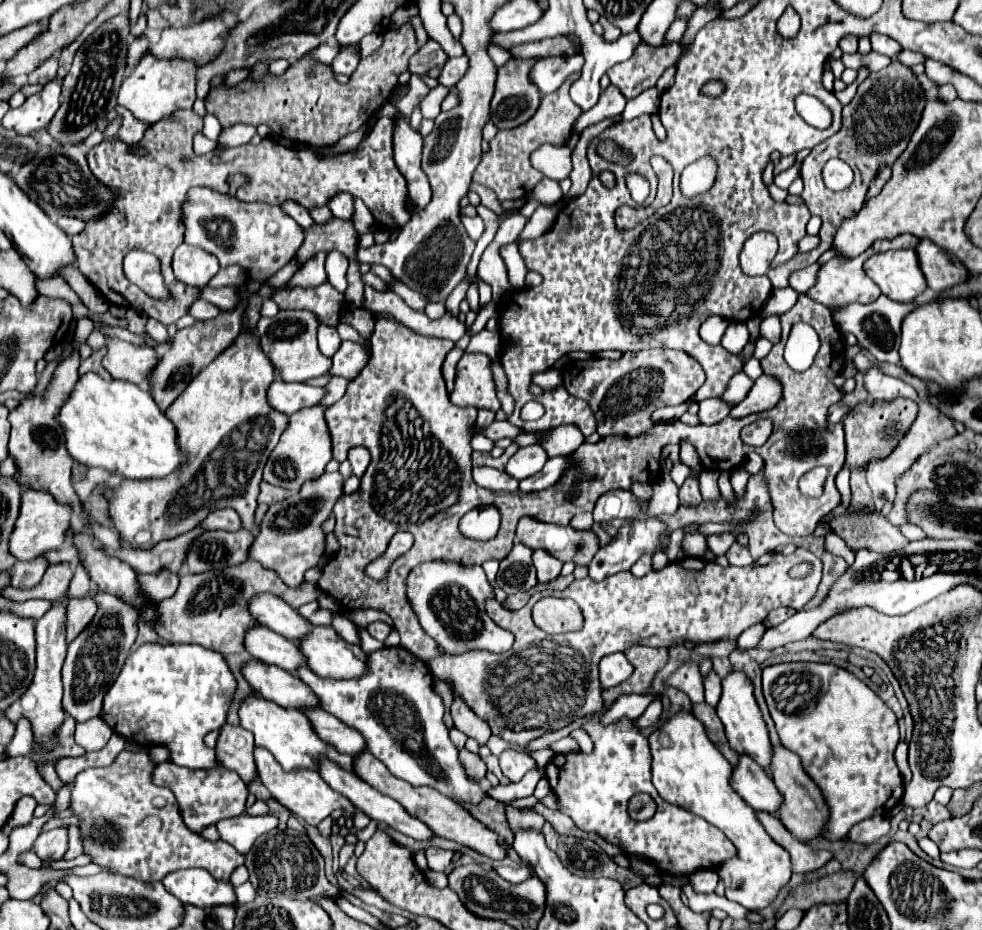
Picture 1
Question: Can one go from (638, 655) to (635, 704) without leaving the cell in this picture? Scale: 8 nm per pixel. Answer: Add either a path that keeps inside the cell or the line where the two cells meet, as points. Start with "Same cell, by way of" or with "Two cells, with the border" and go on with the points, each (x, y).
Two cells, with the border (609, 706), (611, 706), (622, 694), (645, 695), (648, 692), (650, 692)

